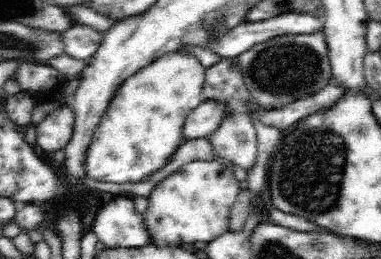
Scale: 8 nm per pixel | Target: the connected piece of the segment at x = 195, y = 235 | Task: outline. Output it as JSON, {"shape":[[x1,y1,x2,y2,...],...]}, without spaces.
{"shape":[[192,161,172,171,154,187,144,218,153,225,153,233,163,239,207,243,230,231,231,208,241,190,241,182,223,161]]}

